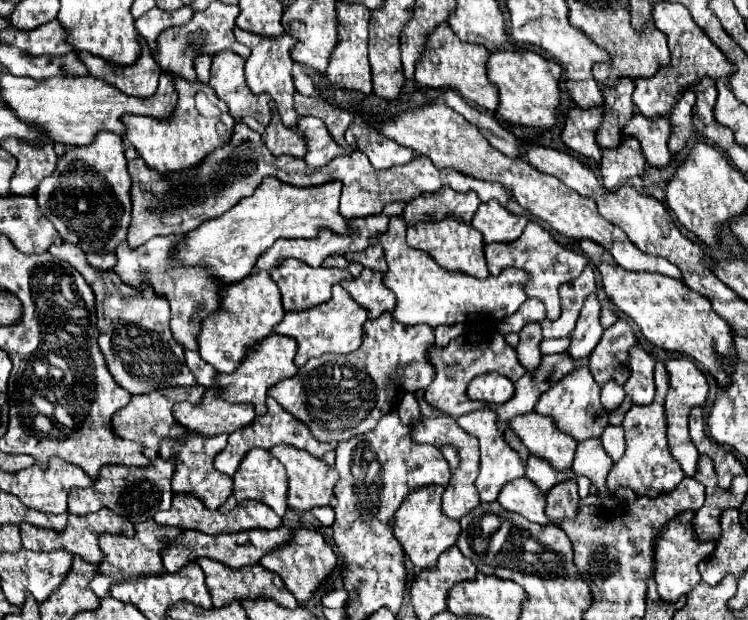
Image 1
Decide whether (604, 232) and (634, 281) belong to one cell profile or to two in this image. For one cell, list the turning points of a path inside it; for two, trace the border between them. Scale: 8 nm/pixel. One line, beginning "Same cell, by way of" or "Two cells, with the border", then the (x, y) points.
Two cells, with the border (577, 243), (583, 239), (590, 239), (601, 244), (607, 251), (611, 252), (614, 260), (624, 270), (655, 272), (682, 281)

